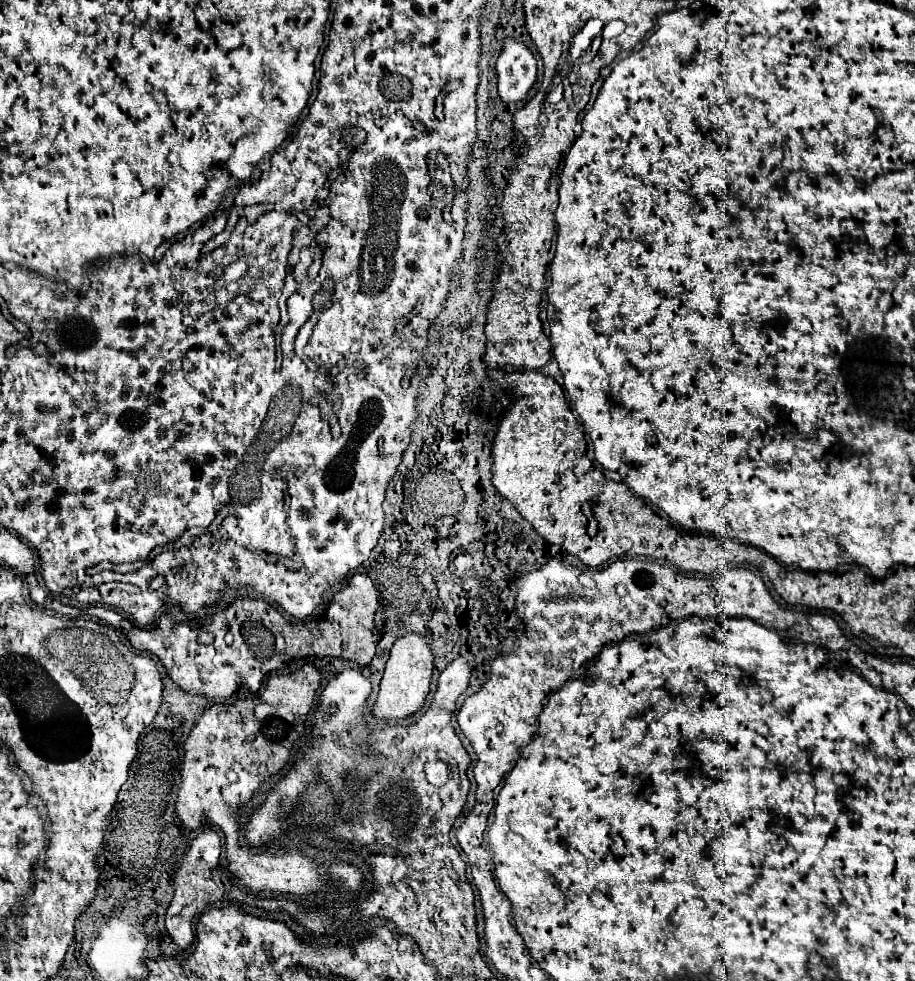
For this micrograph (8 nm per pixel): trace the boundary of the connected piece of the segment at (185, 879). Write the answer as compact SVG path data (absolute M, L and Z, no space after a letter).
M206 828L200 836L196 836L190 842L190 848L182 854L182 860L178 862L180 868L174 874L174 898L172 898L170 908L166 912L166 930L172 938L172 942L180 950L186 950L194 940L192 920L200 912L200 908L204 908L204 904L214 904L214 902L220 900L222 872L220 872L220 866L218 866L218 862L220 862L218 858L220 858L218 834L214 834L210 828Z

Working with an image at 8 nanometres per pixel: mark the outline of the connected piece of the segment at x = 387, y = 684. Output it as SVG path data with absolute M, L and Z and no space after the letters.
M408 632L402 638L398 638L390 650L390 658L386 662L384 676L380 680L380 692L374 702L372 712L378 718L386 718L386 720L398 720L398 718L406 718L418 712L428 694L428 684L430 684L432 668L434 668L432 662L434 662L432 650L422 636Z

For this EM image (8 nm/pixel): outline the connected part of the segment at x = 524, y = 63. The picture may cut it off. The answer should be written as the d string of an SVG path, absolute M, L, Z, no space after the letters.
M506 38L504 50L498 56L498 94L506 106L516 104L526 98L536 82L536 58L518 40Z

